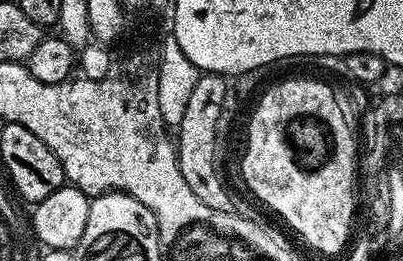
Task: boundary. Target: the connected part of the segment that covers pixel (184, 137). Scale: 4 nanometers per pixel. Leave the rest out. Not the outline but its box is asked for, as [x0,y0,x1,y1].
[176,74,236,211]

